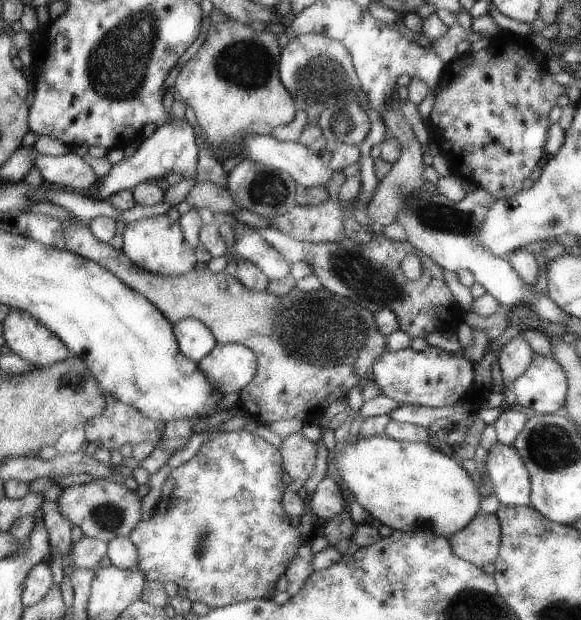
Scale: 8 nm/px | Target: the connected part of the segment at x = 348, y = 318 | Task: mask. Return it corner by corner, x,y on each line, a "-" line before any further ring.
76,218
64,220
62,225
65,249
104,265
129,288
152,301
172,323
193,317
208,325
217,343
237,343
252,349
259,361
259,370
252,382
240,390
239,404
244,407
248,417
254,416
263,424
290,418
299,418
304,424
315,423
323,408
345,399
347,392
369,374
371,366
375,366
373,362
386,351
386,336
377,328
375,314
357,304
357,301
337,296
325,288
309,293
295,286
285,296
277,297
267,290
252,291
231,275
214,273
208,268
201,271
193,269
175,276
158,275
142,269
126,253
113,248
110,243
97,240
87,222

